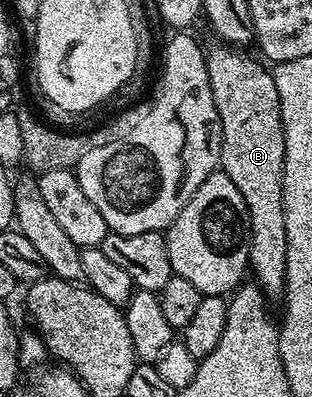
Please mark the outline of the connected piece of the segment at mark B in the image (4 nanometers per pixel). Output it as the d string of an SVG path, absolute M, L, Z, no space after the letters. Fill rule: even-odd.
M216 44L205 50L205 63L207 64L207 76L211 80L211 96L215 96L215 108L219 112L221 121L221 165L220 169L239 188L239 193L243 195L243 204L247 204L249 213L249 270L254 274L256 285L260 286L266 299L280 299L285 292L285 273L287 272L287 220L285 219L285 209L283 208L283 168L285 167L285 129L281 119L281 105L279 104L279 88L275 88L275 80L268 69L264 70L260 66L262 63L256 57L245 54L244 49L234 48L228 44Z

